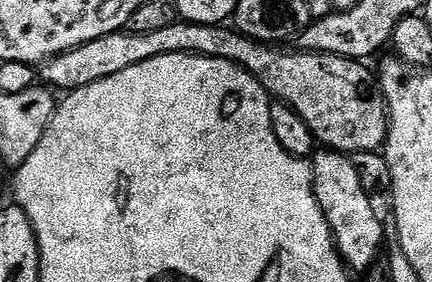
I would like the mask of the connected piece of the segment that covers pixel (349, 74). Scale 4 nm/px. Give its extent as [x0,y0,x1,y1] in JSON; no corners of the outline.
[40,21,388,153]

